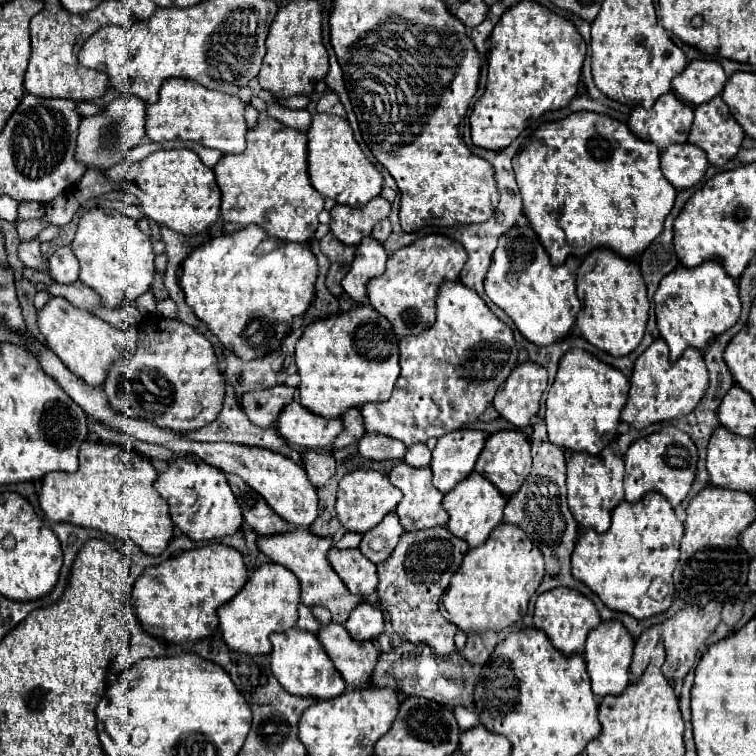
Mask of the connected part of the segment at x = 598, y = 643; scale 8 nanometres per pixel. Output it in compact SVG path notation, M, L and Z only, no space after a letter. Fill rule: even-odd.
M615 619L603 621L599 627L595 627L587 635L587 645L585 645L583 655L587 661L587 671L589 671L595 695L599 695L599 697L619 695L629 685L629 681L631 681L629 679L629 665L631 665L633 645L635 645L635 639L629 635L627 627Z

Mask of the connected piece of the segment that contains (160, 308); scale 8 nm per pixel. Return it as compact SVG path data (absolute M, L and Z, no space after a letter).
M163 299L163 301L157 301L157 315L161 317L177 317L175 315L175 303L171 299Z

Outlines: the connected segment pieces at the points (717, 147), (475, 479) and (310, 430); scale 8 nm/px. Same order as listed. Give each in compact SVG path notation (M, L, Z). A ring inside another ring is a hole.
M719 95L695 109L689 143L701 147L711 165L725 165L739 151L743 137L743 127L731 117Z
M473 471L467 479L463 479L455 489L451 489L443 497L443 507L449 513L449 531L455 533L455 537L461 537L469 543L469 547L477 547L483 541L487 541L489 533L501 523L503 519L503 509L505 509L505 495L499 493L499 489L481 473Z
M297 401L287 405L277 421L277 433L295 445L307 449L323 449L333 445L333 441L341 435L343 421L341 417L329 419L311 413Z

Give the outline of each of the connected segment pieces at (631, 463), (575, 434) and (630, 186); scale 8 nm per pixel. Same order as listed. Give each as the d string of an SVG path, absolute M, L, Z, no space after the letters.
M679 429L653 433L637 439L625 453L625 499L639 501L647 491L657 491L677 507L689 493L697 471L697 447L691 437Z
M585 349L567 351L557 369L557 377L547 393L547 433L549 439L571 451L601 453L603 447L611 445L617 437L617 425L621 409L627 401L629 379L619 369L603 363Z
M577 111L565 119L543 123L515 157L513 169L523 197L523 211L553 265L561 265L569 255L581 259L595 245L611 245L621 257L635 259L663 231L663 221L677 195L677 189L659 169L659 149L651 141L635 137L625 123L593 111Z

